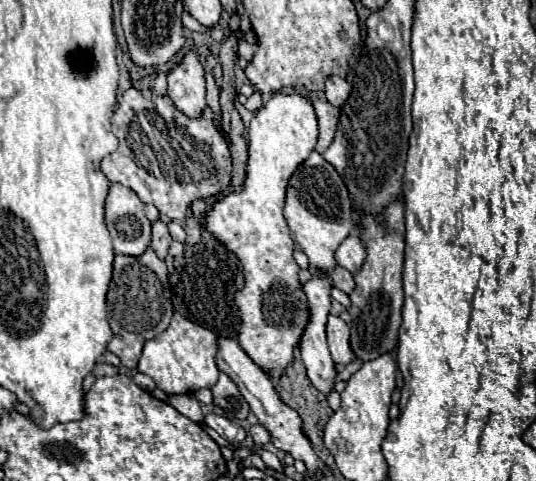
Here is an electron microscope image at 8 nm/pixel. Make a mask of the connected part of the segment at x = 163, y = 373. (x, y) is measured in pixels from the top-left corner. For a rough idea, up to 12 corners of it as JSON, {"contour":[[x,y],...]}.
{"contour":[[175,313],[137,369],[167,395],[213,387],[215,333]]}

